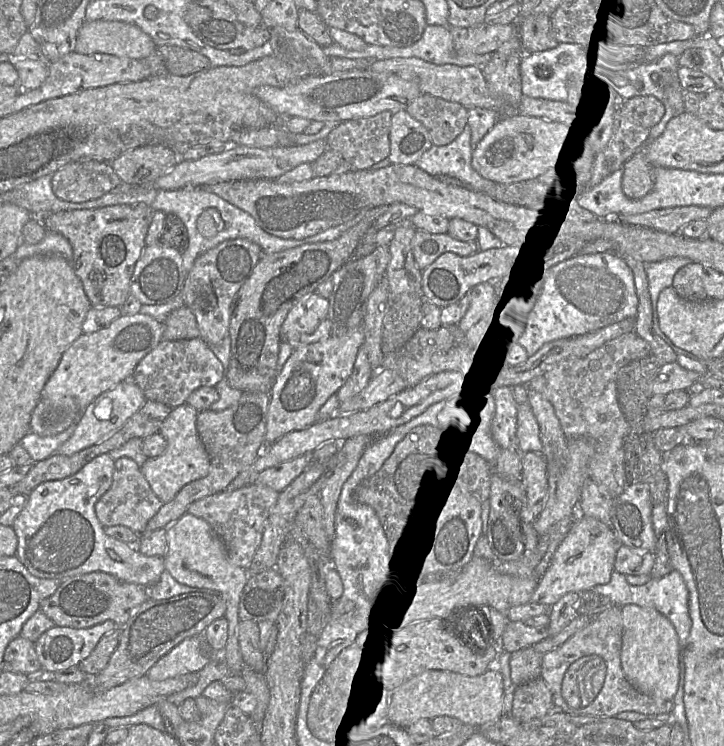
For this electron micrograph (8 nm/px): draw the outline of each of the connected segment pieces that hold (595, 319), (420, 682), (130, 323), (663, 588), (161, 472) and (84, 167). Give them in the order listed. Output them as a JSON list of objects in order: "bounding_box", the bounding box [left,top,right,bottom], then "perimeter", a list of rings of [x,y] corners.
[{"bounding_box":[519,251,638,353],"perimeter":[[[604,251],[568,260],[546,271],[541,295],[528,319],[526,330],[519,344],[530,353],[536,352],[545,344],[560,338],[592,332],[627,318],[635,319],[638,303],[633,273],[615,252]]]},{"bounding_box":[387,669,503,729],"perimeter":[[[488,669],[478,676],[427,670],[391,691],[387,723],[399,729],[407,729],[420,719],[451,716],[462,724],[483,728],[503,715],[503,700],[503,679],[497,669]]]},{"bounding_box":[43,315,163,411],"perimeter":[[[121,315],[107,328],[91,334],[82,333],[64,351],[61,360],[46,382],[43,400],[63,409],[83,411],[103,392],[132,378],[138,362],[162,340],[163,322],[150,315]]]},{"bounding_box":[593,570,692,651],"perimeter":[[[614,570],[607,584],[597,585],[593,589],[601,595],[602,604],[609,602],[619,607],[631,604],[657,610],[673,624],[681,651],[687,646],[692,625],[688,608],[689,592],[683,577],[678,571],[673,570],[662,578],[652,579],[649,575],[625,576]]]},{"bounding_box":[140,403,210,504],"perimeter":[[[187,403],[172,408],[159,430],[167,442],[166,450],[157,457],[148,458],[140,467],[152,491],[163,504],[171,501],[183,486],[204,478],[210,471],[210,459],[196,429],[198,413]]]},{"bounding_box":[51,160,120,203],"perimeter":[[[97,160],[65,164],[51,178],[54,194],[64,201],[75,203],[99,198],[120,183],[111,164]]]}]

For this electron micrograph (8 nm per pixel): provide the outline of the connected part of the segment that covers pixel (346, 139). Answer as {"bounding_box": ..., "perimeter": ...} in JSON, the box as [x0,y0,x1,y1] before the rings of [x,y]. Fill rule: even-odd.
{"bounding_box":[326,111,393,170],"perimeter":[[[383,111],[371,117],[363,117],[342,122],[326,138],[328,148],[337,151],[342,158],[353,166],[353,170],[371,169],[375,164],[390,155],[390,126],[393,112]]]}

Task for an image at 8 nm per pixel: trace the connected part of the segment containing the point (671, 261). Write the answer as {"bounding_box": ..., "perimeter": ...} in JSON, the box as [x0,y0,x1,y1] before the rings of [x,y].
{"bounding_box":[646,257,691,312],"perimeter":[[[672,257],[646,264],[648,292],[654,312],[655,308],[657,308],[657,300],[661,291],[667,287],[671,287],[676,272],[691,262],[689,258]]]}

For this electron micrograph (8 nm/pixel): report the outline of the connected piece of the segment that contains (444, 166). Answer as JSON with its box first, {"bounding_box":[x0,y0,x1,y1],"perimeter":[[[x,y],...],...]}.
{"bounding_box":[414,124,497,195],"perimeter":[[[468,124],[448,145],[433,145],[414,165],[431,176],[447,175],[460,180],[463,188],[491,195],[497,183],[483,178],[472,165],[473,146]]]}

